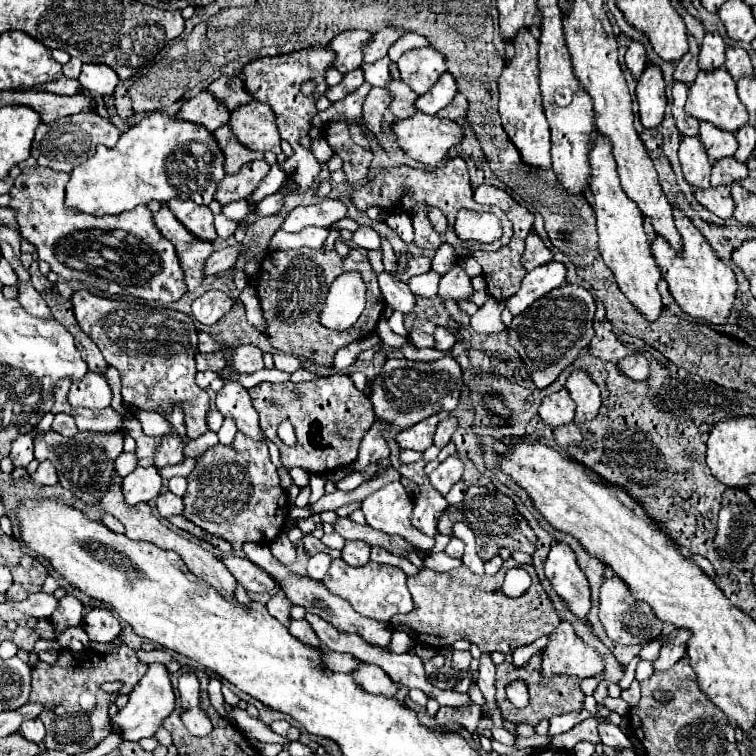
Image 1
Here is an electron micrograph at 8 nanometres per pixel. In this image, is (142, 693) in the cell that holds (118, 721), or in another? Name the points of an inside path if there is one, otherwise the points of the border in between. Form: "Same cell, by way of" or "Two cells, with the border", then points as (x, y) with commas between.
Same cell, by way of (133, 708)

